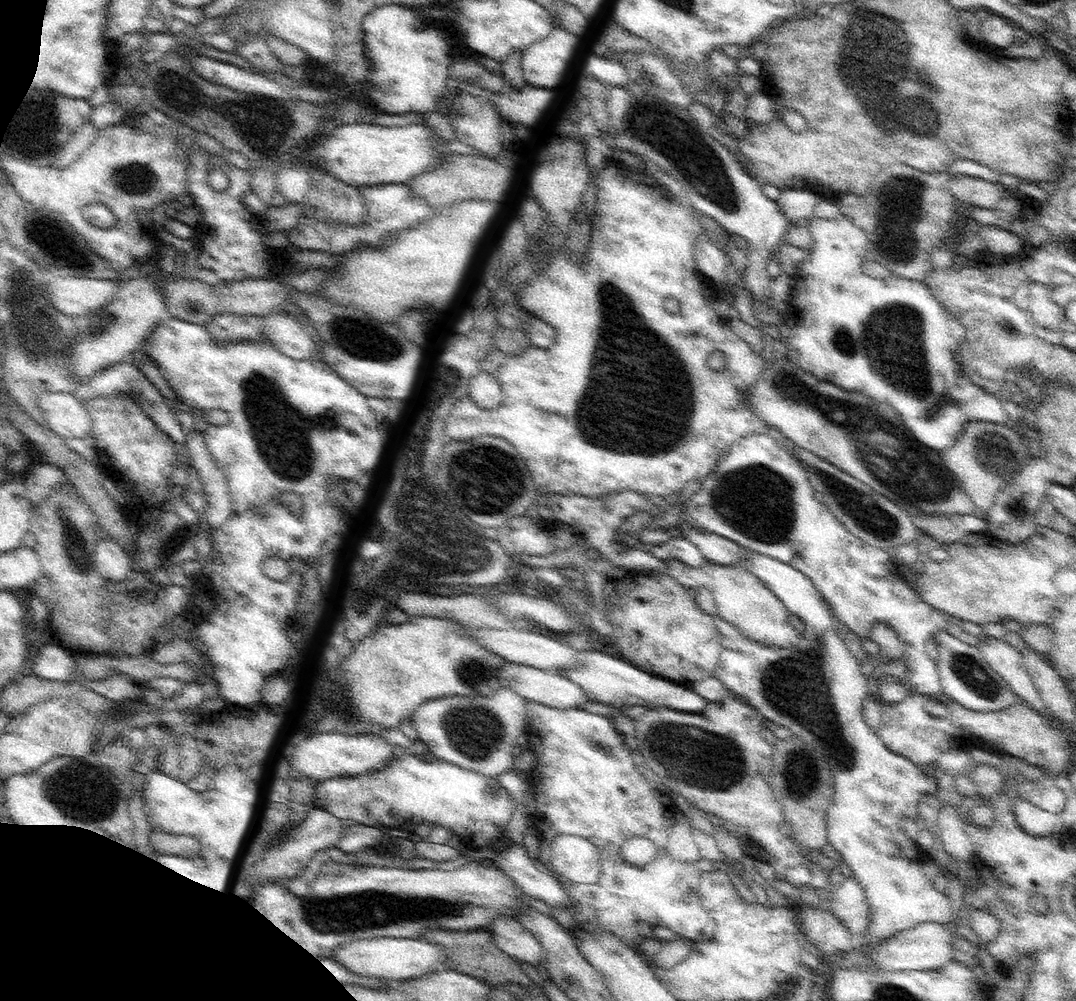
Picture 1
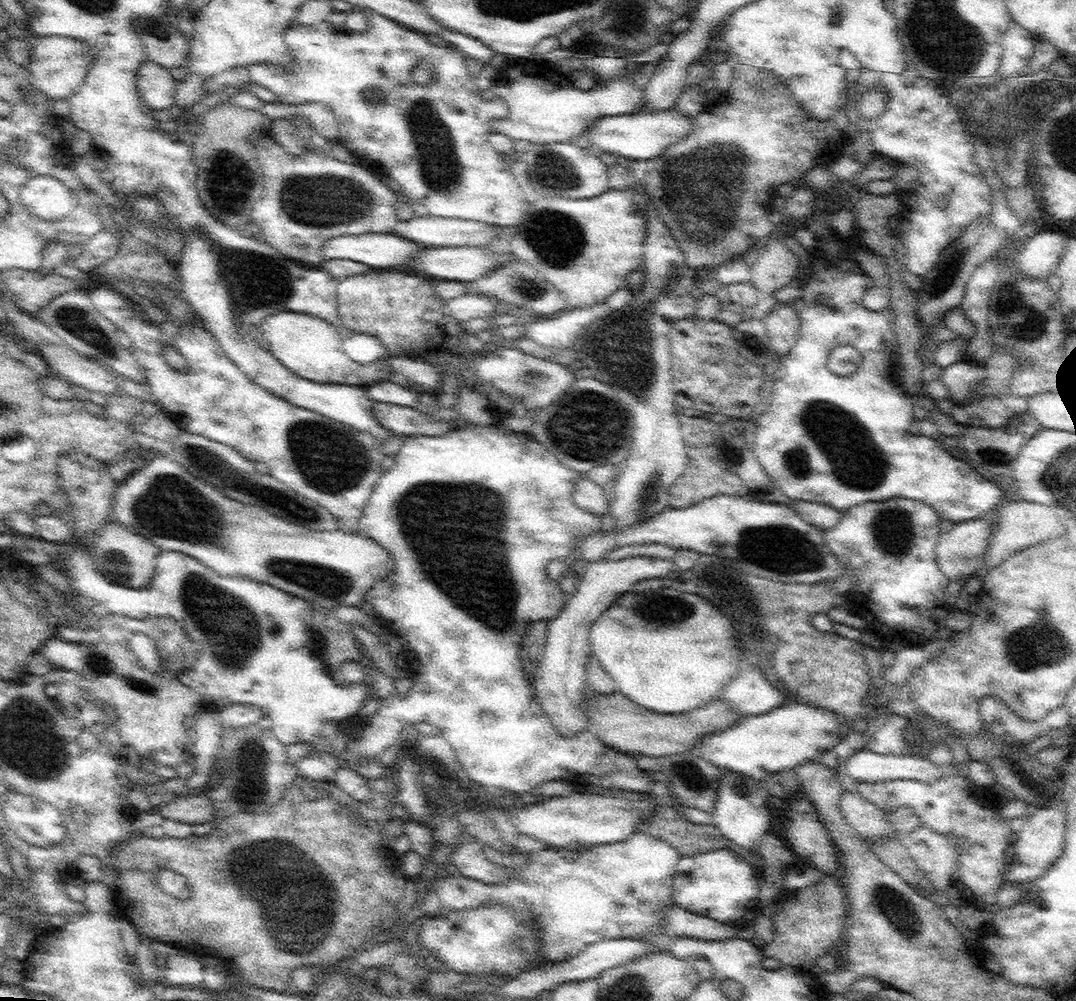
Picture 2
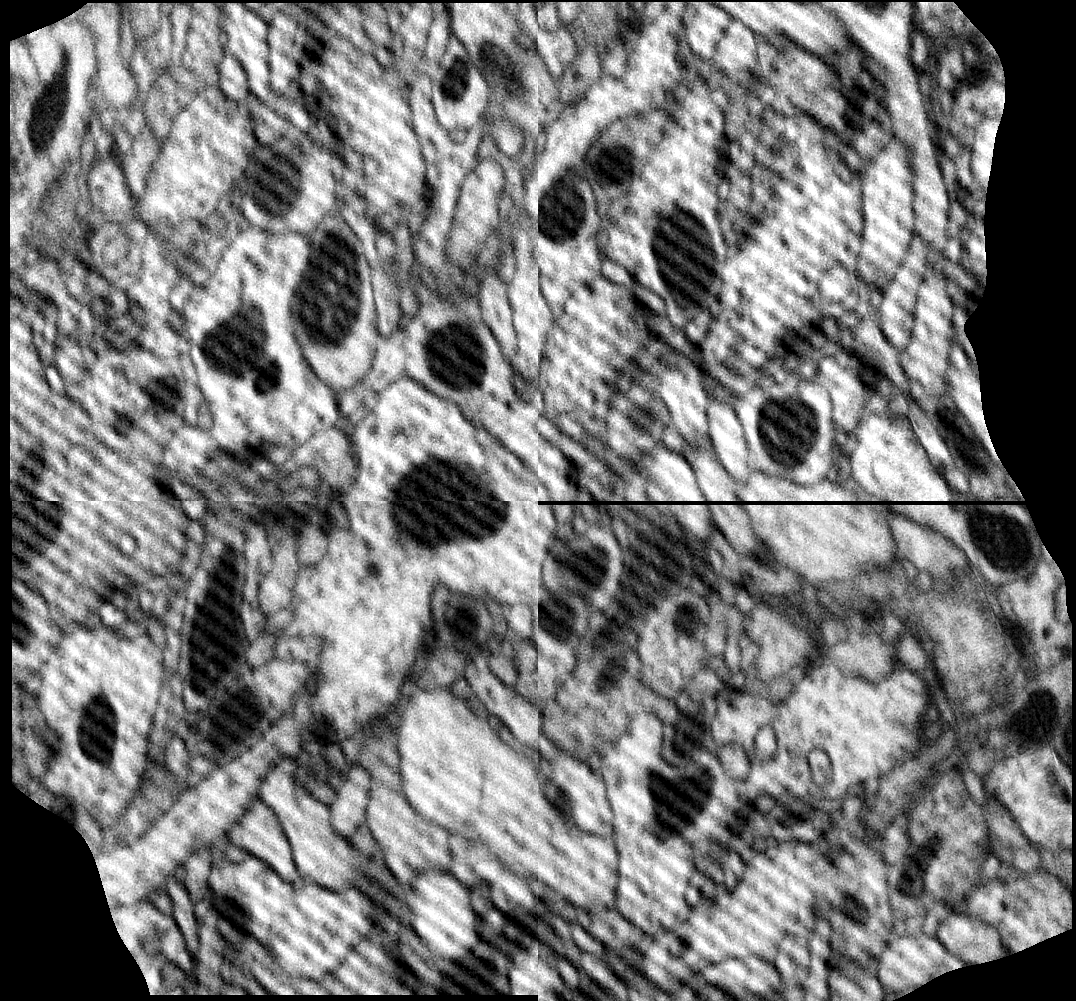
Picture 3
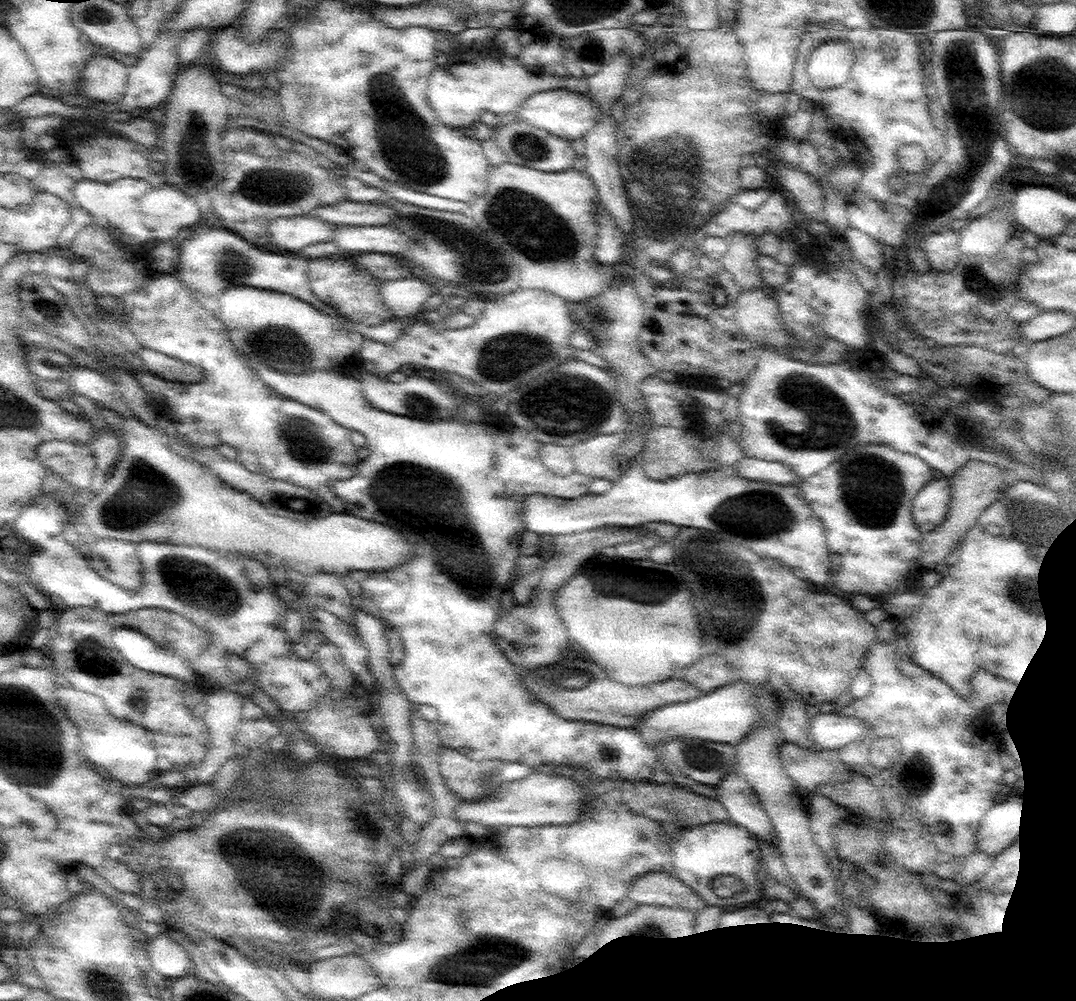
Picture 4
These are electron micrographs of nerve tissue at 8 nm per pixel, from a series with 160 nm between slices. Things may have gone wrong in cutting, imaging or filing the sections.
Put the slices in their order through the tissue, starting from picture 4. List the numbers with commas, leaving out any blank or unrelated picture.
4, 2, 1, 3

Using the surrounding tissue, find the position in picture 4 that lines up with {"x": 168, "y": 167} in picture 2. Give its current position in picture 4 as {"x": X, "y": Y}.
{"x": 132, "y": 156}

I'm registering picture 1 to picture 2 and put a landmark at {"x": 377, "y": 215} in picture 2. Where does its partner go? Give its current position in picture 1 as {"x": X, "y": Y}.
{"x": 658, "y": 728}

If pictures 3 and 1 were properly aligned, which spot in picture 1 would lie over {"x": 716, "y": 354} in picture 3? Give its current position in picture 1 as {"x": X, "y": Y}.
{"x": 584, "y": 722}

